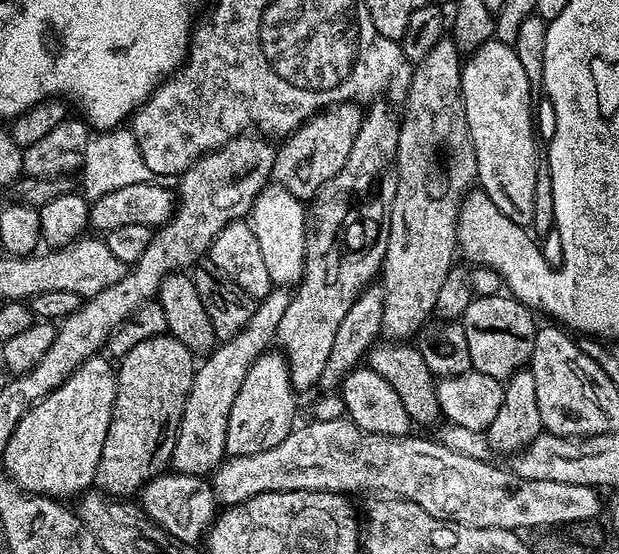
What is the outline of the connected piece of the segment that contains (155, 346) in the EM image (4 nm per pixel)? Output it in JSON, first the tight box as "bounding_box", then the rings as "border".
{"bounding_box":[94,335,194,499],"border":[[[171,335],[142,339],[142,343],[130,347],[130,351],[126,351],[126,355],[119,358],[112,418],[106,431],[106,443],[102,443],[102,459],[98,459],[96,468],[94,485],[99,492],[117,499],[131,498],[139,494],[148,481],[154,480],[169,468],[182,411],[190,395],[193,372],[194,354],[177,337]]]}

